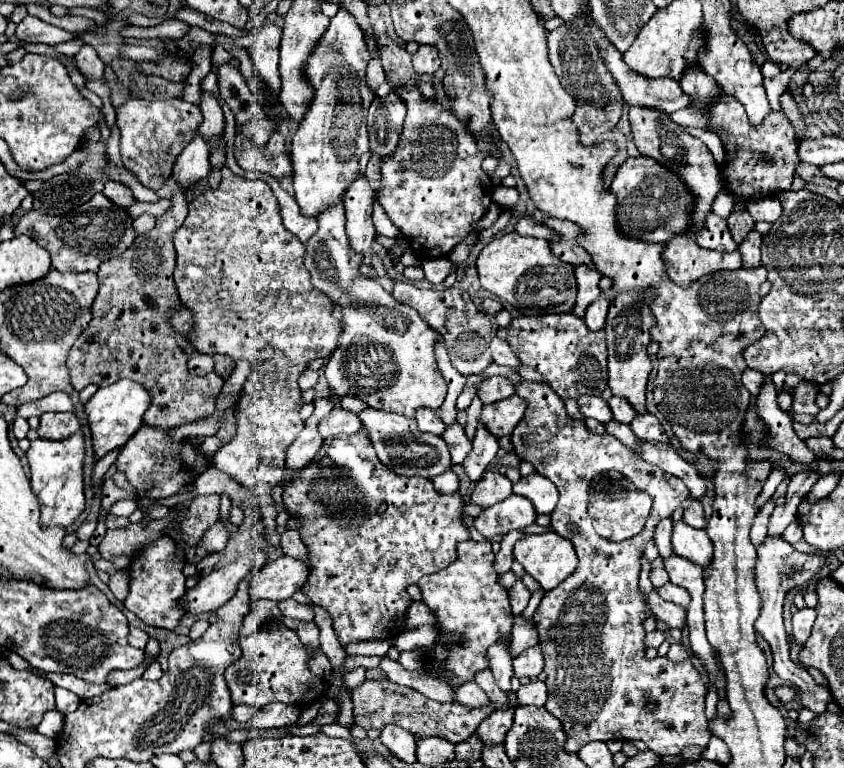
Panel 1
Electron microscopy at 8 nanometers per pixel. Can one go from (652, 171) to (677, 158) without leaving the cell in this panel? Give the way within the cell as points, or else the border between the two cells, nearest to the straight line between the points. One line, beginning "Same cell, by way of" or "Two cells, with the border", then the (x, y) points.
Two cells, with the border (641, 154), (654, 158), (654, 161), (659, 161), (662, 165), (673, 170), (693, 191), (695, 205), (690, 225), (691, 230)

